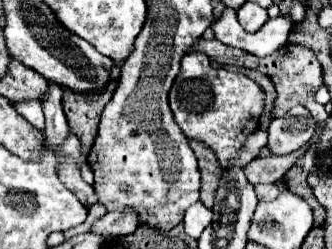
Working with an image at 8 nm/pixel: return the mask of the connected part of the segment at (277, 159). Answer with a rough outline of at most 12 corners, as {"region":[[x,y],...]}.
{"region":[[309,148],[263,156],[245,166],[251,184],[275,184]]}

